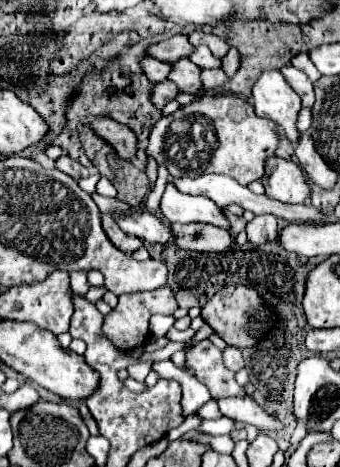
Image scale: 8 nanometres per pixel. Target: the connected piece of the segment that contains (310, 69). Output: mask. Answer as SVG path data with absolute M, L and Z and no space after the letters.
M297 54L293 60L291 60L291 64L295 66L295 68L299 68L299 70L303 70L307 76L309 76L309 80L311 82L317 82L319 78L321 78L321 74L319 74L319 70L315 68L315 64L311 62L311 58L309 58L309 54Z

